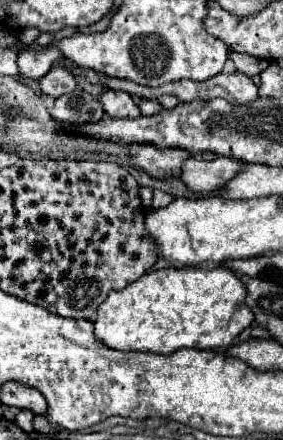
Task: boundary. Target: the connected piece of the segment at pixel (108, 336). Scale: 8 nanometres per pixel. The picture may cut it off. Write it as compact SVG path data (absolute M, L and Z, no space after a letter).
M216 266L212 270L208 268L164 268L164 270L152 270L148 274L144 274L140 280L128 284L124 290L118 290L118 292L110 292L106 302L102 302L98 306L98 312L96 312L96 322L94 322L94 328L96 328L96 336L100 336L100 340L104 340L104 344L108 344L110 348L116 348L116 350L122 350L122 352L156 352L156 354L172 354L176 350L182 350L182 348L210 348L210 350L226 350L232 340L242 332L246 330L250 324L254 322L254 314L252 310L246 306L246 286L244 282L228 268L224 266Z

